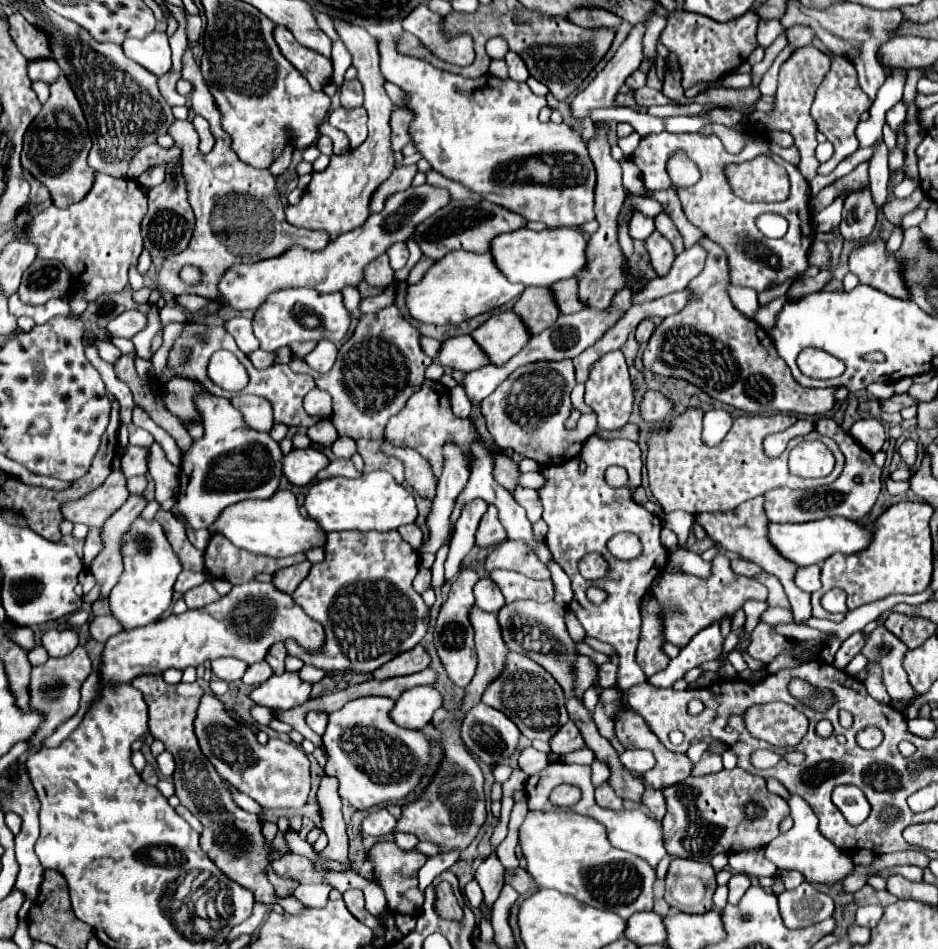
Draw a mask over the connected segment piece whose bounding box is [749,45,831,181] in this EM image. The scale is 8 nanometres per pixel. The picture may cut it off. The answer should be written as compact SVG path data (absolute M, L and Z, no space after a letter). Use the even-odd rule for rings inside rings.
M813 45L795 49L791 53L791 57L781 65L781 71L779 71L779 87L777 87L777 93L775 93L775 111L770 114L756 111L749 117L751 125L761 129L760 133L770 132L771 129L779 129L779 131L787 131L787 133L793 135L795 145L801 153L799 171L803 173L803 177L807 181L811 181L817 175L817 169L820 165L815 153L817 148L817 125L811 119L809 109L811 109L811 103L813 103L817 85L823 81L825 73L829 71L829 65L831 65L831 57L821 53Z

